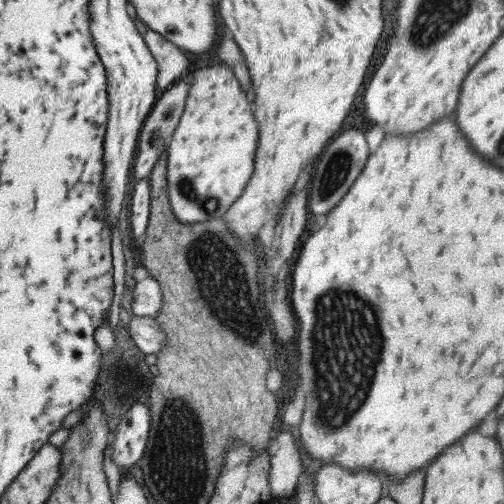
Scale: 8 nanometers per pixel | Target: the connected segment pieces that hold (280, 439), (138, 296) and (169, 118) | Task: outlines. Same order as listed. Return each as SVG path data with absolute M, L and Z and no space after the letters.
M283 430L275 435L275 446L269 455L267 486L273 496L289 498L301 474L301 457L295 438Z
M151 277L136 281L132 291L131 310L134 316L147 316L152 318L157 316L161 310L161 289Z
M181 82L167 89L150 108L139 129L137 152L133 162L135 180L148 177L161 152L166 150L171 132L177 126L179 114L187 98L189 84Z

